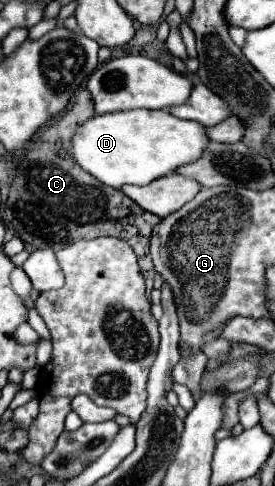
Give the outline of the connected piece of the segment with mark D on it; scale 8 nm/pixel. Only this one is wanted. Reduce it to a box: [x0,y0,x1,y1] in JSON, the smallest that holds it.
[71,110,209,188]

